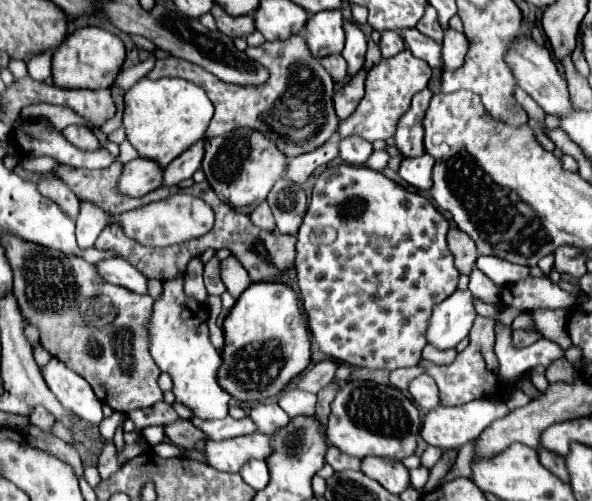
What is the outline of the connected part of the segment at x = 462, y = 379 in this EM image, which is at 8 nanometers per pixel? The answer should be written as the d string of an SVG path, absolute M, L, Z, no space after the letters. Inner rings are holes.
M477 315L475 323L469 331L469 347L465 351L461 351L457 355L457 359L451 365L433 365L433 363L421 363L425 367L425 371L435 379L437 387L439 387L439 399L441 405L465 405L473 399L479 397L489 397L497 391L499 381L503 381L499 377L499 361L495 357L493 345L495 345L495 321L491 317L483 317Z

